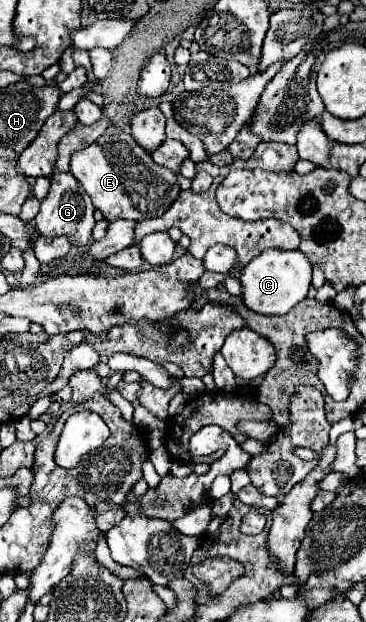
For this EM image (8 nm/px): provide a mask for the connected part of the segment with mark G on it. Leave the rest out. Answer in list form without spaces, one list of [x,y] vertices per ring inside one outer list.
[[[53,169],[51,173],[51,189],[47,199],[41,203],[41,211],[35,217],[35,225],[41,231],[41,235],[45,237],[57,237],[57,235],[69,235],[73,239],[75,245],[87,245],[91,239],[91,229],[95,225],[95,217],[93,217],[93,203],[89,199],[89,195],[85,195],[85,189],[81,187],[81,183],[77,183],[77,179],[73,177],[71,171],[63,173]]]

